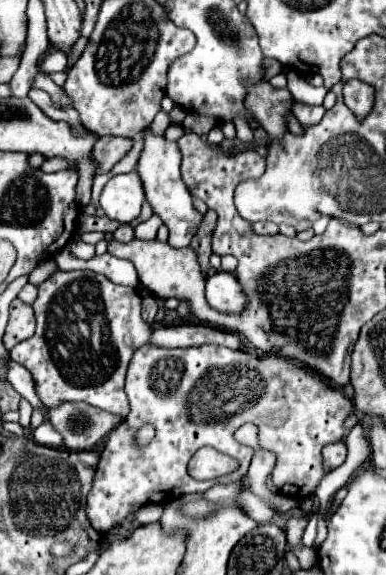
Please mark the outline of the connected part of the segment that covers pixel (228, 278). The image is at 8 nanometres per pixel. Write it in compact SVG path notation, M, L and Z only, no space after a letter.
M222 270L206 280L206 300L214 310L232 314L240 314L248 304L248 298L244 296L236 276Z

